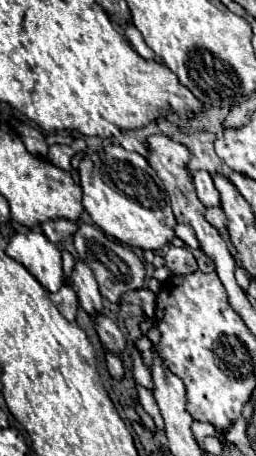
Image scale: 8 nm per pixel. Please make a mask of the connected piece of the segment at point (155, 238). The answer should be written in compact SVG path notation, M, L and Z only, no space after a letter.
M109 145L103 147L97 153L91 153L81 159L79 165L79 177L81 177L81 189L83 189L83 207L91 215L93 223L103 229L105 235L115 237L117 241L139 247L139 249L161 249L175 237L175 215L171 211L169 195L163 187L163 181L157 177L155 169L149 165L145 157L141 157L137 151L127 151L121 145Z

